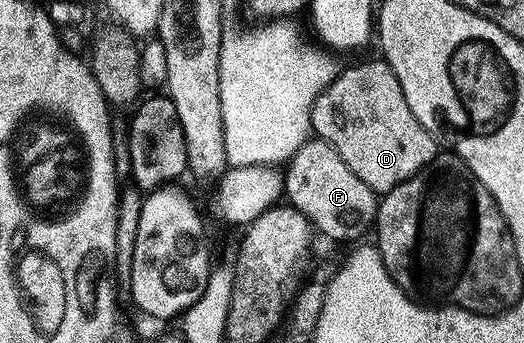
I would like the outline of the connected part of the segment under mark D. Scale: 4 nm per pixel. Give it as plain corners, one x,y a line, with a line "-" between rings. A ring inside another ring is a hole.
383,58
364,60
361,64
352,64
348,69
337,71
335,78
321,90
318,98
312,103
312,130
319,139
326,143
370,186
370,190
383,194
394,190
414,174
418,174
438,155
438,141
414,118
414,110
406,106
406,94

